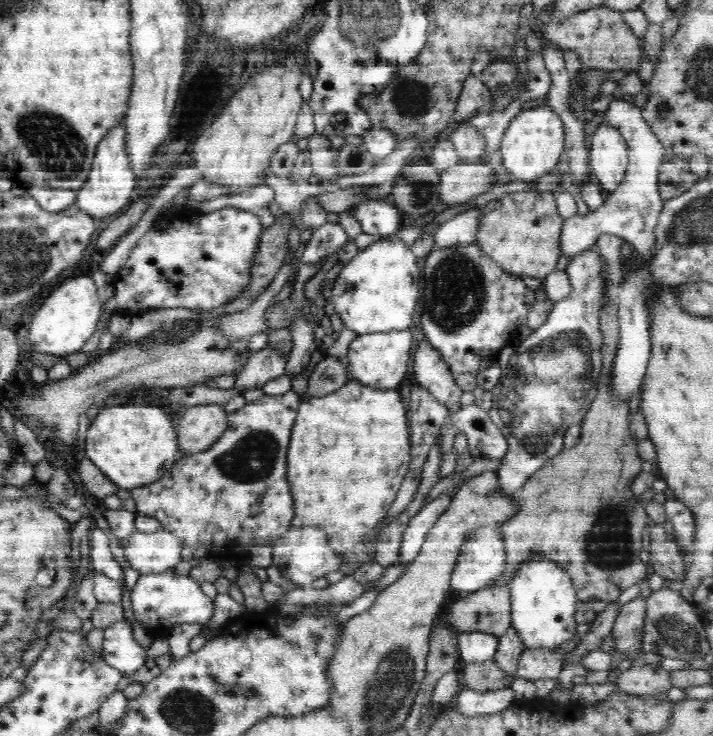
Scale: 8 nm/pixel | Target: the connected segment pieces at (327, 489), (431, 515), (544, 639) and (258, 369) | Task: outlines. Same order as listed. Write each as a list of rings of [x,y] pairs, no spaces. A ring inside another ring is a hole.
[[[309,365],[304,372],[292,378],[292,391],[303,400],[296,414],[295,425],[292,426],[287,454],[288,482],[294,482],[298,488],[291,526],[320,527],[326,531],[331,548],[342,554],[362,543],[366,532],[375,528],[390,510],[406,474],[410,472],[411,430],[398,389],[376,390],[350,379],[331,394],[311,398],[307,390],[312,369],[313,366]],[[314,452],[322,452],[320,462],[314,462]]]
[[[444,493],[438,495],[434,500],[426,503],[416,516],[408,522],[406,530],[404,530],[403,542],[400,548],[400,556],[398,556],[398,564],[408,564],[415,560],[415,557],[423,547],[427,539],[427,534],[438,517],[449,508],[452,495]]]
[[[529,551],[525,560],[514,570],[508,585],[512,607],[511,626],[526,643],[526,648],[559,648],[577,633],[574,619],[577,601],[575,586],[568,571],[549,553]]]
[[[268,344],[256,351],[237,375],[235,388],[238,394],[243,395],[252,388],[262,388],[270,378],[278,378],[285,374],[286,355],[281,354]]]

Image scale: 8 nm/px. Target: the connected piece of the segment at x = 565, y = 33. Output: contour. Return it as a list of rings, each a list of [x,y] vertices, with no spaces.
[[[606,5],[580,11],[561,21],[549,19],[542,13],[536,23],[536,30],[539,36],[560,45],[564,51],[576,51],[583,69],[637,72],[641,64],[640,39],[626,26],[623,13]]]

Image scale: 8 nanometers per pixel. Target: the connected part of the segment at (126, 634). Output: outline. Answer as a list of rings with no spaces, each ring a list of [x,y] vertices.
[[[118,621],[103,631],[102,659],[106,664],[123,674],[133,674],[146,664],[146,648],[134,640],[132,626],[122,626],[122,621]]]

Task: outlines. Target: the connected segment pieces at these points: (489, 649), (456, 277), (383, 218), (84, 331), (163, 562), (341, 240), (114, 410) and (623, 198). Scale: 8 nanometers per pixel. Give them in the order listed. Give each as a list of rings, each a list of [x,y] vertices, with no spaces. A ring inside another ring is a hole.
[[[457,633],[457,651],[459,657],[466,662],[484,663],[493,659],[498,648],[498,637],[488,633]]]
[[[478,242],[468,245],[436,247],[428,253],[424,271],[424,308],[419,316],[422,320],[422,331],[426,341],[442,353],[442,359],[448,363],[453,378],[464,372],[478,372],[480,360],[486,360],[496,350],[502,350],[508,344],[514,344],[510,336],[518,332],[520,326],[526,326],[526,316],[538,300],[535,292],[530,290],[520,276],[504,271],[498,263],[493,262],[483,252]]]
[[[368,201],[356,205],[351,211],[366,234],[373,234],[377,239],[387,238],[401,226],[401,213],[390,202]]]
[[[74,274],[70,280],[58,283],[34,314],[28,331],[32,349],[60,357],[80,352],[80,348],[95,334],[102,310],[91,274]]]
[[[160,529],[152,534],[136,530],[128,541],[121,542],[126,560],[140,575],[174,569],[182,560],[184,544],[176,534]]]
[[[326,220],[322,226],[316,228],[311,239],[305,244],[301,262],[316,264],[324,258],[334,256],[342,246],[348,242],[348,234],[340,224]]]
[[[144,400],[117,403],[100,411],[88,427],[83,456],[90,459],[112,482],[120,488],[133,488],[160,480],[160,477],[179,459],[178,435],[174,430],[173,420],[168,418],[164,408]]]
[[[626,96],[610,102],[603,122],[615,126],[628,145],[629,163],[626,174],[614,192],[605,194],[602,206],[598,206],[596,210],[589,210],[584,216],[575,214],[564,221],[563,253],[574,258],[592,245],[596,245],[600,234],[615,234],[634,245],[644,261],[650,261],[653,258],[650,252],[656,246],[654,228],[658,224],[658,216],[663,208],[663,200],[658,193],[658,174],[660,164],[666,160],[664,147],[652,133],[652,127],[644,120],[641,109]]]

